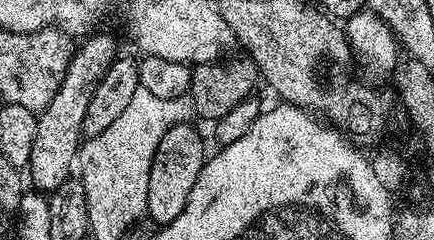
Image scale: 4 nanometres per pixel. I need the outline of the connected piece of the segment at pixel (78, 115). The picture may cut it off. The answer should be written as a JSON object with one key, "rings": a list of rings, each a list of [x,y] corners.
{"rings":[[[95,32],[77,43],[72,60],[68,64],[68,72],[64,72],[64,80],[60,80],[60,88],[56,88],[56,96],[52,96],[52,104],[48,104],[48,108],[44,108],[38,115],[28,167],[28,182],[29,185],[30,182],[34,185],[31,187],[35,191],[49,192],[60,188],[60,184],[71,178],[75,169],[78,147],[84,141],[82,121],[84,112],[88,112],[88,100],[92,100],[96,84],[104,76],[104,72],[108,72],[119,53],[113,36],[102,33]]]}

